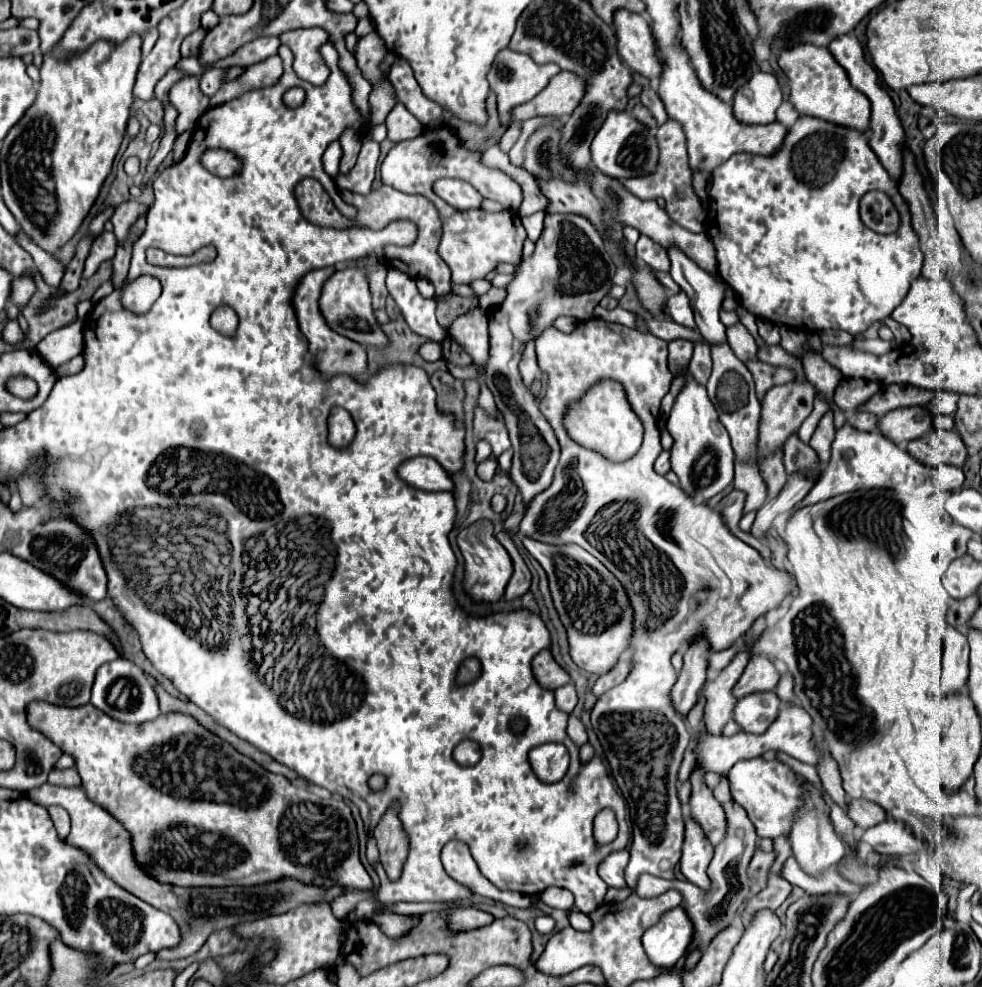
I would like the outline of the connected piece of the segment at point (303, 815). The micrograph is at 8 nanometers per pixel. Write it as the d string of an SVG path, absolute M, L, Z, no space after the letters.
M31 701L27 705L27 723L43 733L49 741L53 741L63 753L71 755L75 759L75 769L81 777L81 787L87 793L89 801L95 805L101 805L111 817L115 817L131 835L133 853L137 859L137 865L147 873L155 877L159 883L167 885L179 885L179 887L223 887L223 885L259 885L267 881L277 881L279 877L295 877L303 883L317 883L317 885L333 885L339 883L343 887L353 889L371 889L371 877L367 875L365 867L359 861L359 843L357 843L357 831L355 831L355 819L351 815L351 809L347 807L343 797L339 793L331 793L323 787L313 785L304 777L290 781L283 775L275 775L265 771L261 765L257 765L253 759L241 755L235 747L231 747L227 741L219 739L215 733L199 725L191 715L187 713L161 713L155 721L145 721L141 725L123 723L117 719L111 719L107 713L95 709L91 703L85 707L55 707L51 703L43 701Z

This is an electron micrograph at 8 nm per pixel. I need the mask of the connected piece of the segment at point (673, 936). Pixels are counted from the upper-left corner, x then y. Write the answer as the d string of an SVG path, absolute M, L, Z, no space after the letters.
M679 905L661 915L643 935L643 947L649 959L659 967L673 967L689 949L693 937L693 923Z

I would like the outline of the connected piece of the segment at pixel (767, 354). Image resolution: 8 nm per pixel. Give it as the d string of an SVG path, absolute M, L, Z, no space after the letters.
M761 345L759 351L757 351L757 359L763 361L763 363L769 363L769 365L785 365L785 367L791 367L797 373L797 379L805 379L801 361L797 357L789 355L781 345Z

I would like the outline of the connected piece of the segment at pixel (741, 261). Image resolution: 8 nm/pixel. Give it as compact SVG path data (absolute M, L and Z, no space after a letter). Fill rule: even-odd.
M813 117L797 119L779 155L751 157L737 153L715 169L709 189L707 235L717 251L719 277L739 295L741 305L759 319L803 333L823 329L843 329L853 337L865 333L875 321L891 315L923 267L923 253L911 227L907 203L869 147L865 133ZM873 189L887 193L899 211L901 225L891 235L879 235L859 219L859 199Z

